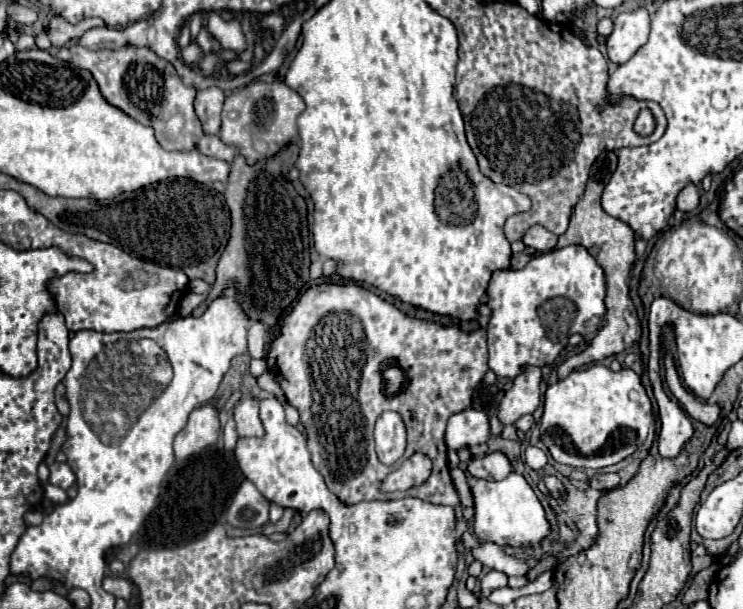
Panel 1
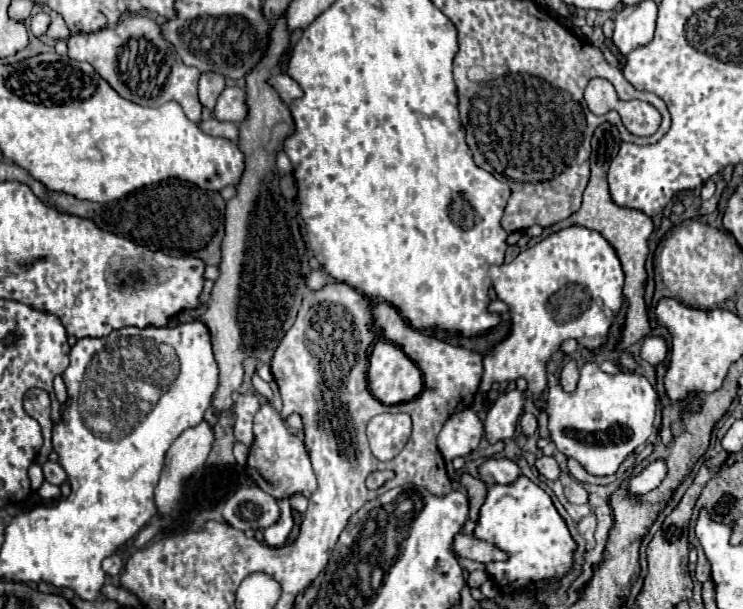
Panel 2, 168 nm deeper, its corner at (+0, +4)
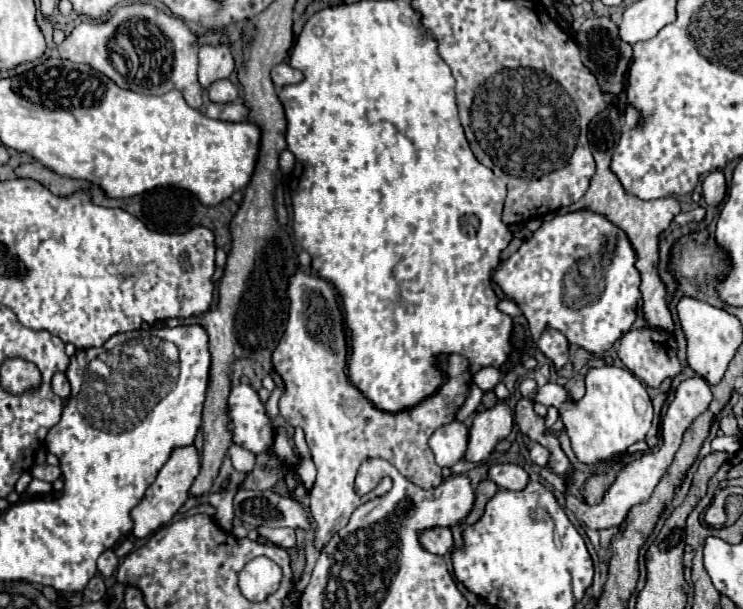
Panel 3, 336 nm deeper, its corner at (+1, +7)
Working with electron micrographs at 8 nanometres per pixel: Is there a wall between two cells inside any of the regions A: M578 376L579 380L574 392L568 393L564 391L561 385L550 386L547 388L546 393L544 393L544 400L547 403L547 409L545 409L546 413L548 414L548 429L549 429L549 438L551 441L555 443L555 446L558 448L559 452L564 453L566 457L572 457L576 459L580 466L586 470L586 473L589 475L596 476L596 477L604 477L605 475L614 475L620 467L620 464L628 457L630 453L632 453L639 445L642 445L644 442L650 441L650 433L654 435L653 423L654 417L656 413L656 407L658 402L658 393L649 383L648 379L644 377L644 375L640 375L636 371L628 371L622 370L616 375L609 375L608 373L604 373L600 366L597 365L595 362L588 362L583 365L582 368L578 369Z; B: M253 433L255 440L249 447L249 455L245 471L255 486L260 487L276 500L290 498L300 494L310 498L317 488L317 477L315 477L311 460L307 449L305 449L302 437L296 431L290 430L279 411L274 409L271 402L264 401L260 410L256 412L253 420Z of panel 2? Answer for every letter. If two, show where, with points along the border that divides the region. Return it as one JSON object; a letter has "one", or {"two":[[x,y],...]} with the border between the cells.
{"A":"one","B":"one"}

